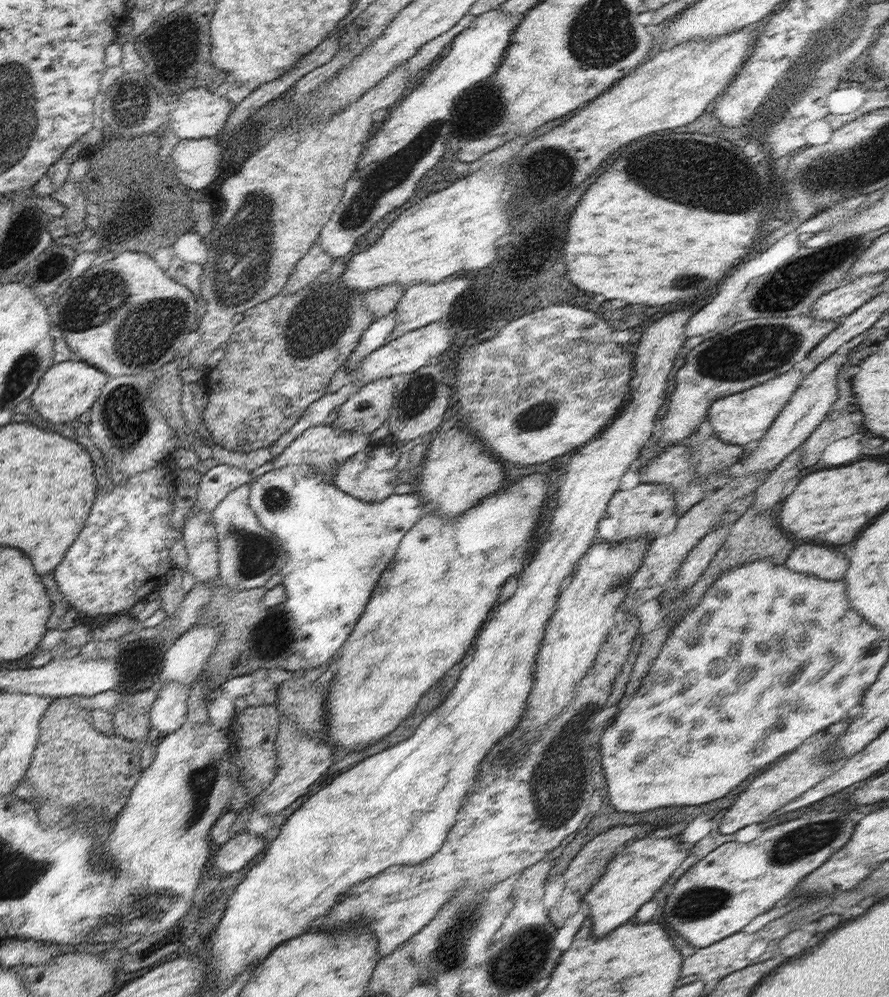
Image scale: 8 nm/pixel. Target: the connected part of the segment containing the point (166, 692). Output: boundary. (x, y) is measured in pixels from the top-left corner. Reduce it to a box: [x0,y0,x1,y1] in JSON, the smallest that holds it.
[148,682,190,735]

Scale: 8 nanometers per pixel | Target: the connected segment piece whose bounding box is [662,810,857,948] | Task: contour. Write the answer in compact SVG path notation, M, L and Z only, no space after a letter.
M846 810L818 812L810 816L800 816L784 824L770 824L767 830L762 832L762 836L758 836L752 842L742 843L734 840L721 844L701 858L696 866L690 868L678 880L678 886L670 892L662 913L664 924L680 932L682 938L698 948L706 948L732 936L752 922L756 916L764 914L785 900L805 876L822 867L836 850L850 840L856 825L856 820L850 818Z

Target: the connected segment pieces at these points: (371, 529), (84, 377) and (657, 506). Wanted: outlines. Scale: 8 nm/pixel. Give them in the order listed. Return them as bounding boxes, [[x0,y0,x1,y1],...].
[[249,465,425,670],[32,361,108,424],[598,482,675,543]]

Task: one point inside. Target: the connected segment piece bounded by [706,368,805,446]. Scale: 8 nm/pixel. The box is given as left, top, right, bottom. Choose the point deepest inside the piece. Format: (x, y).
(738, 419)

